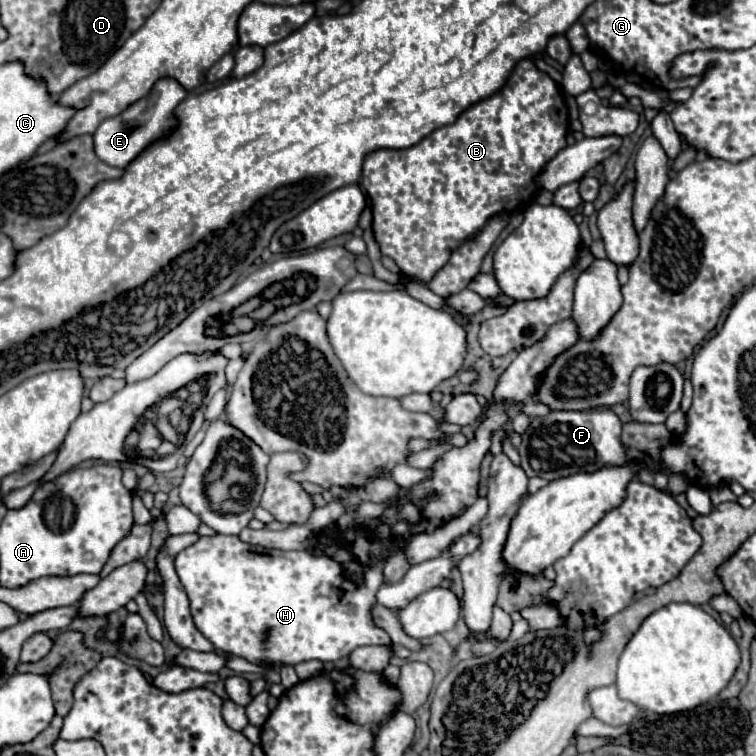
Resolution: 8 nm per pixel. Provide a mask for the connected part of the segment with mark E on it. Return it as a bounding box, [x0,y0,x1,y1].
[94,78,186,168]

